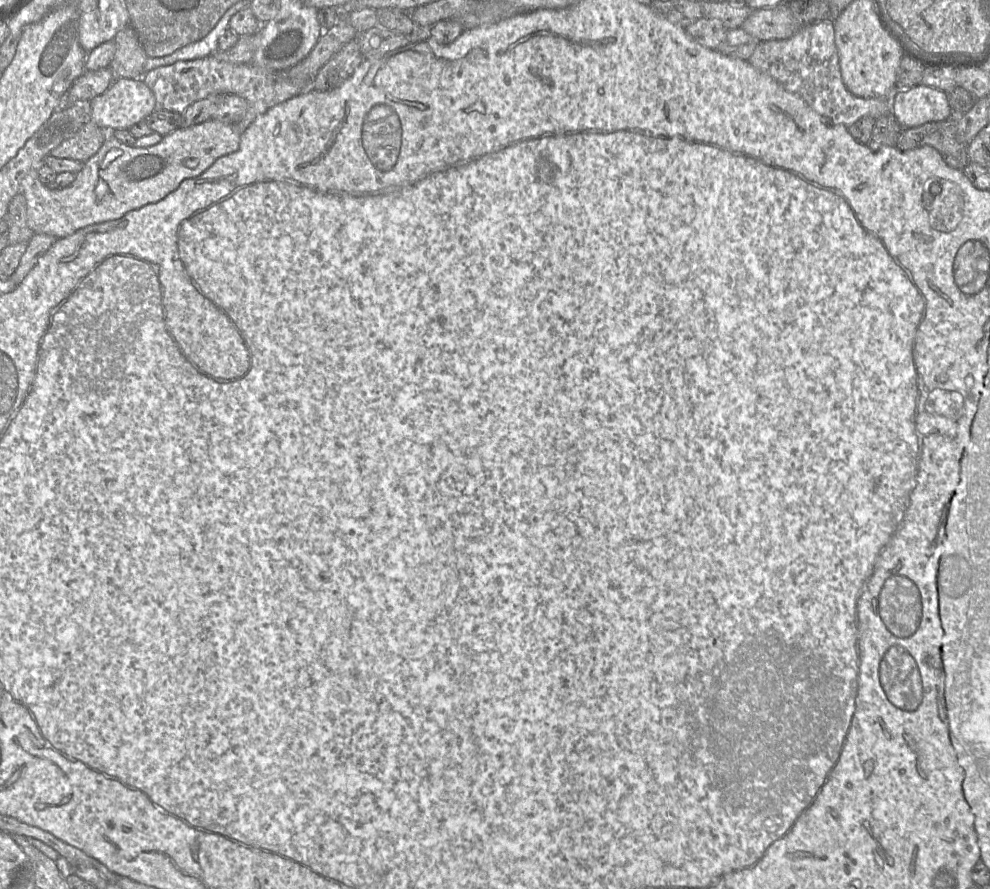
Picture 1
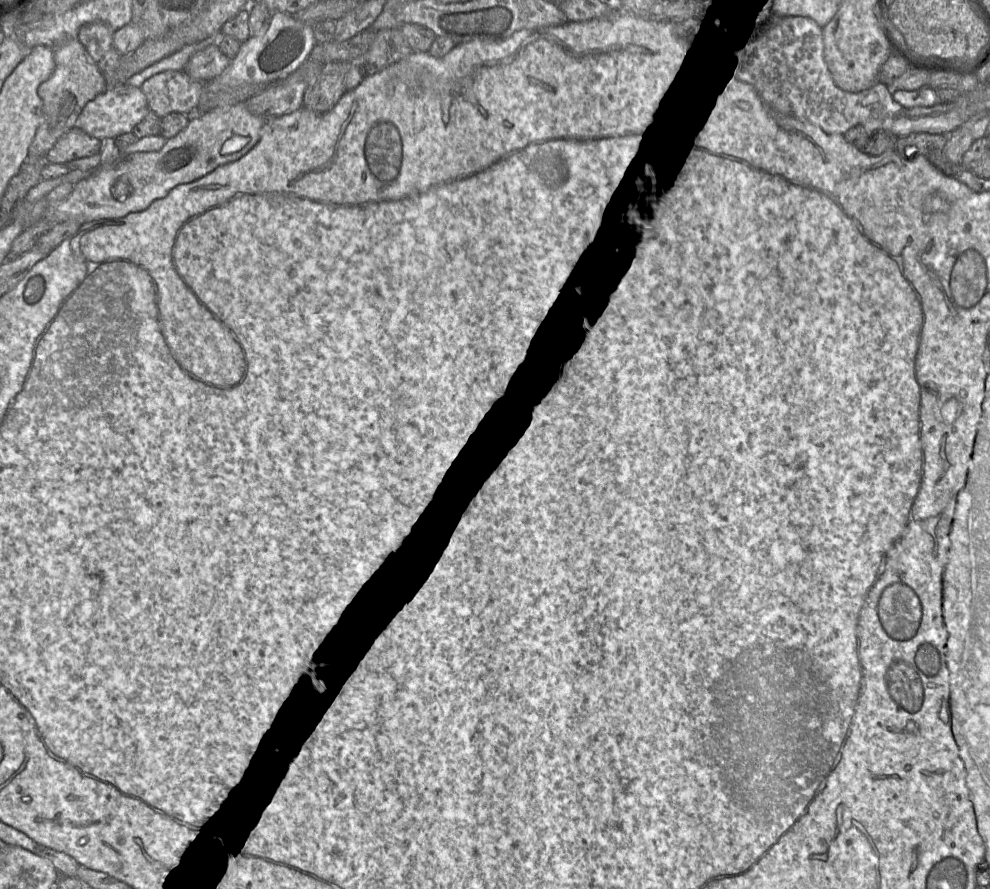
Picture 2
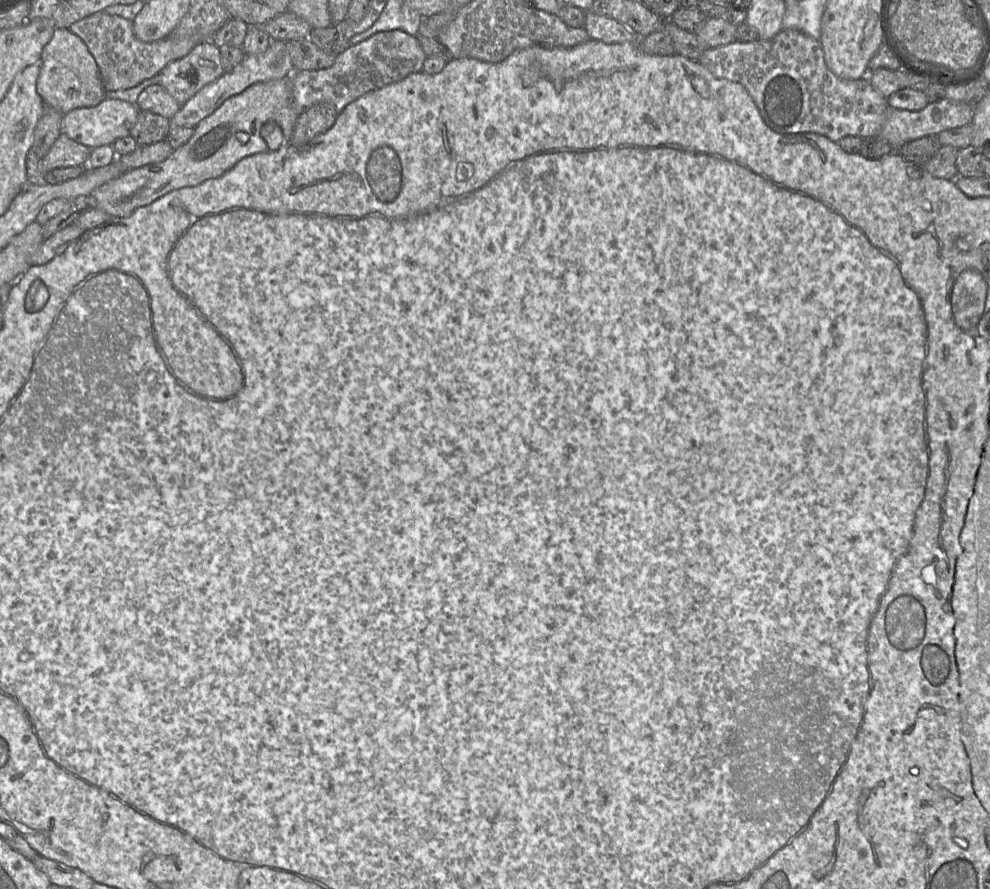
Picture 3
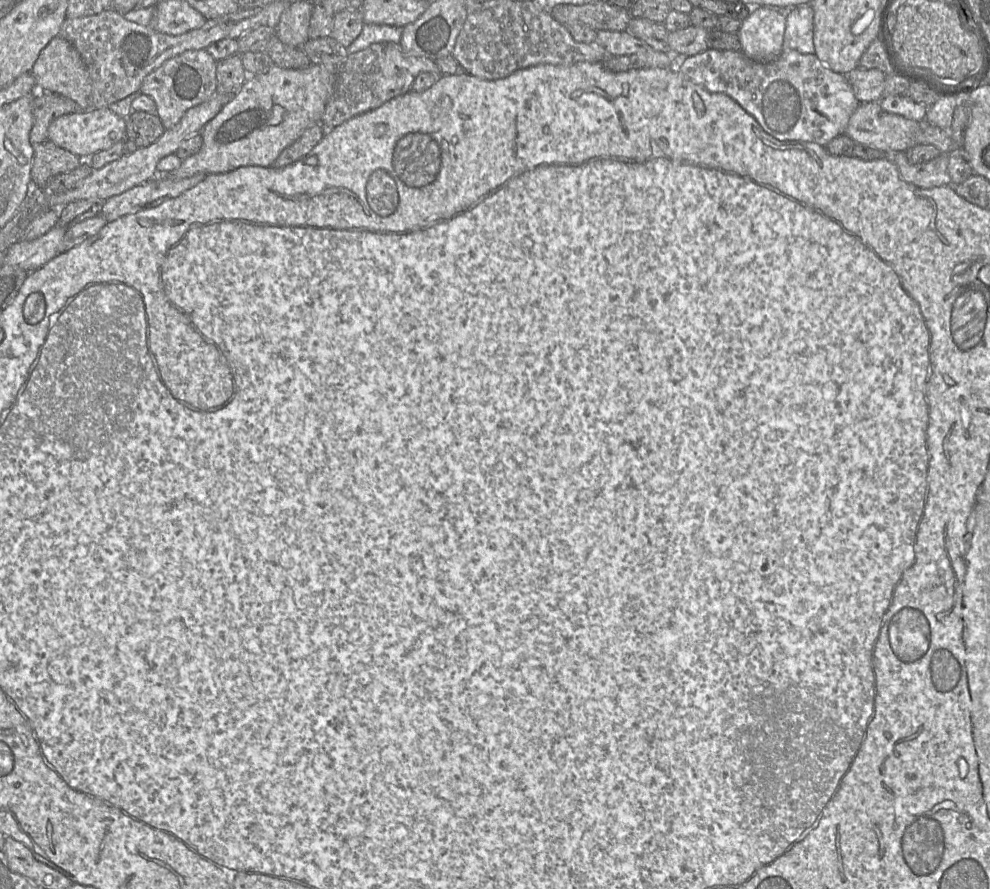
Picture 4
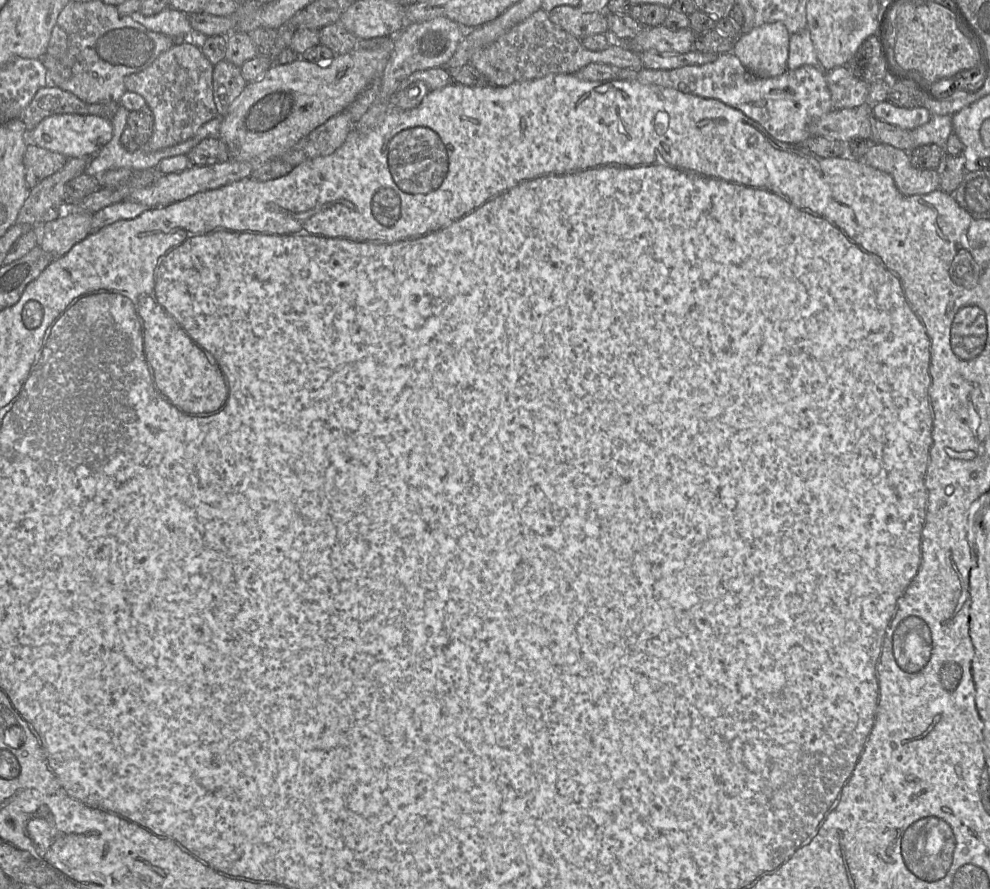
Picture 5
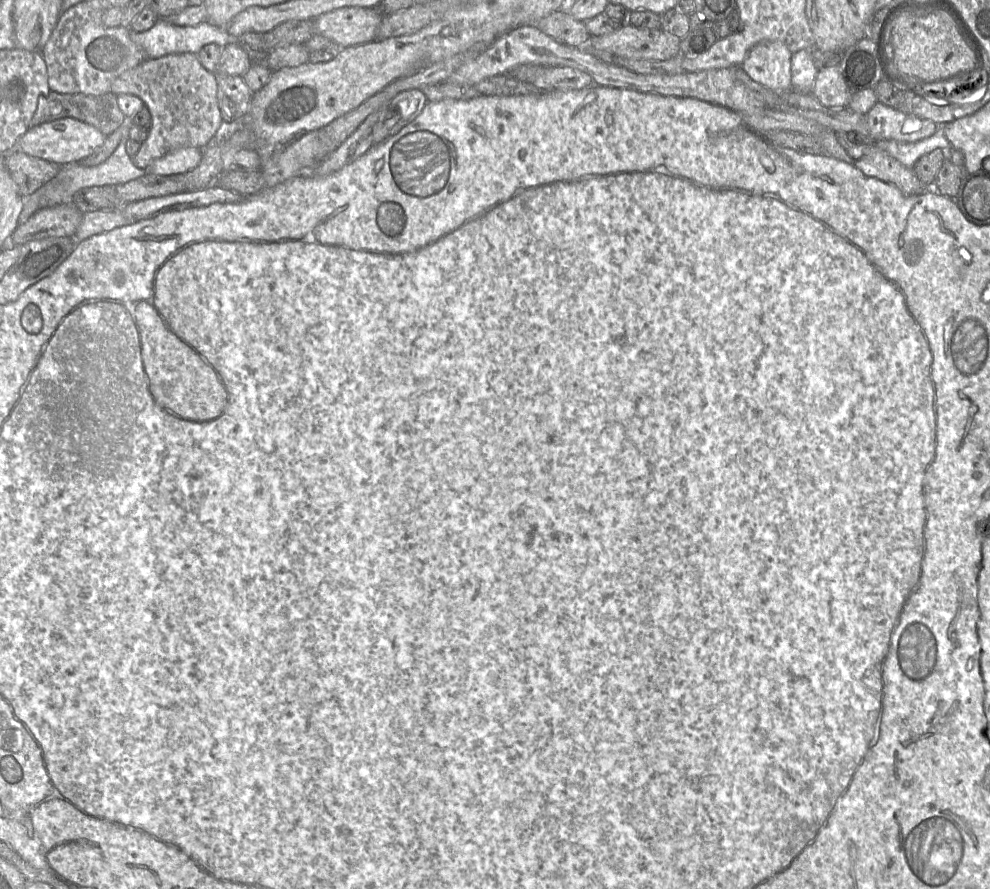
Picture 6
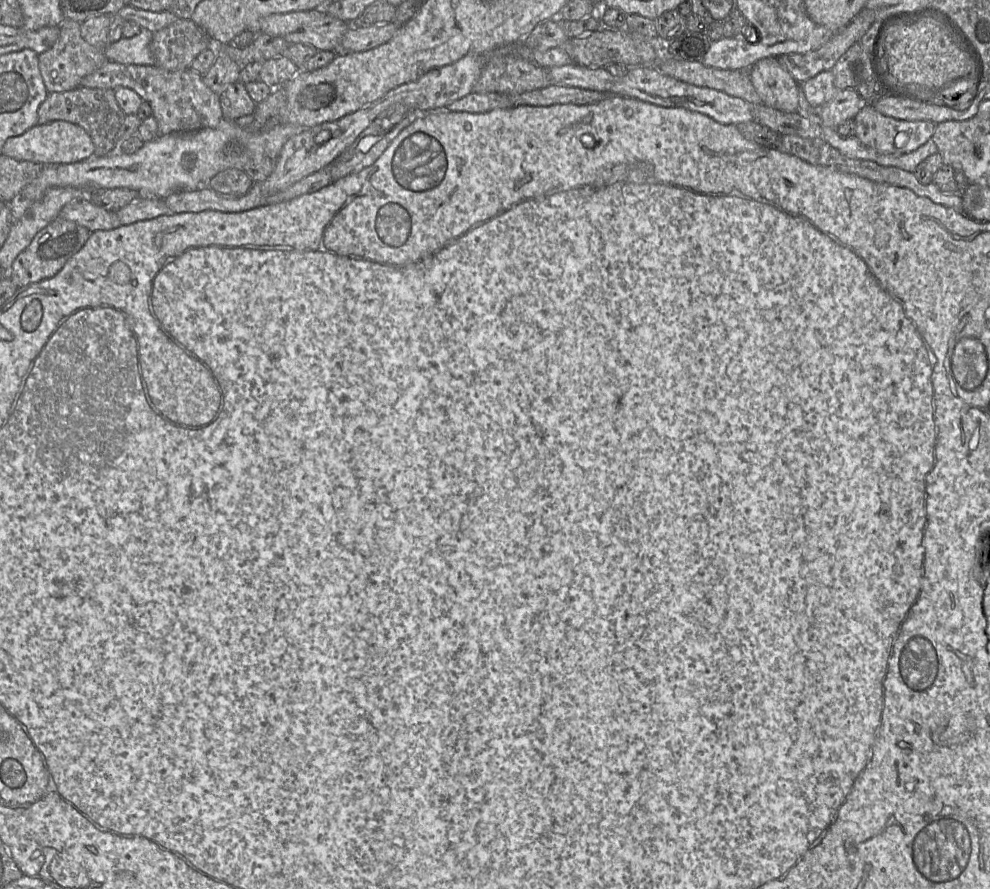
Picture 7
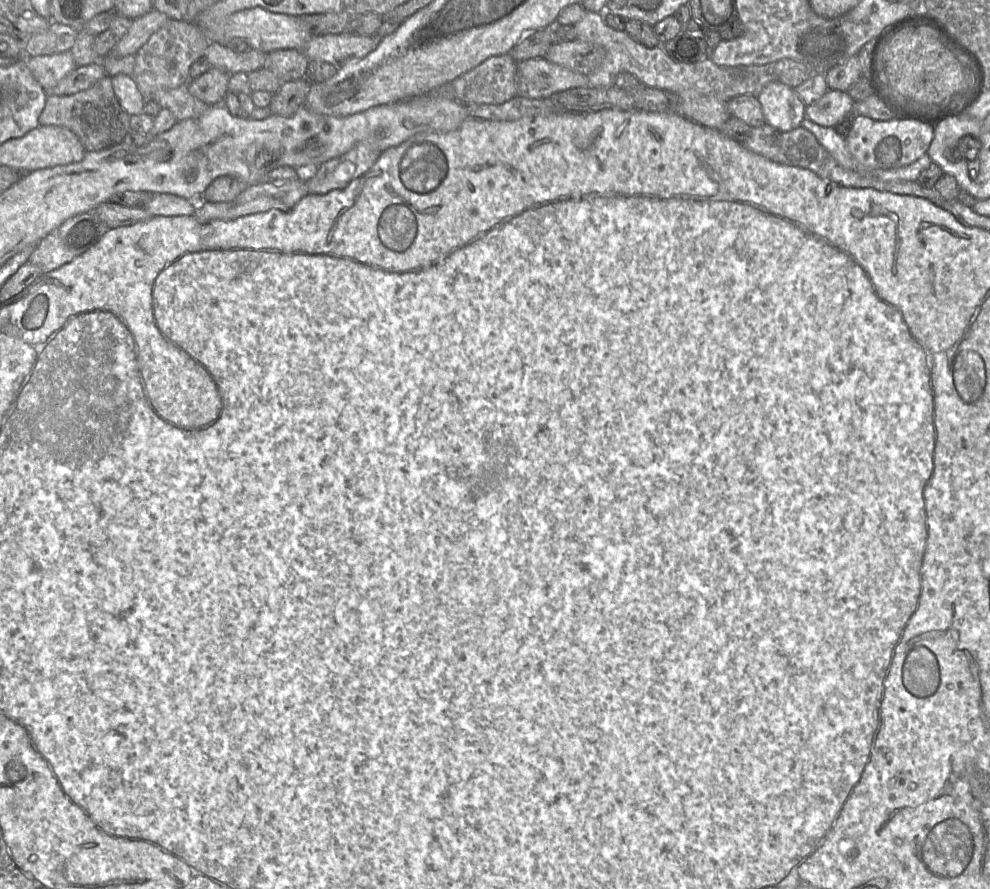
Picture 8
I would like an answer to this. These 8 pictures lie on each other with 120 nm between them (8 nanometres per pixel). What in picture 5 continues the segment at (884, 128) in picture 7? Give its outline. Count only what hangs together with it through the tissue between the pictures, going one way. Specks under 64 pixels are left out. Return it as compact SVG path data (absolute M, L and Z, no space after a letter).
M888 101L873 106L872 114L878 120L908 131L925 125L933 116L925 107L906 109L897 107Z

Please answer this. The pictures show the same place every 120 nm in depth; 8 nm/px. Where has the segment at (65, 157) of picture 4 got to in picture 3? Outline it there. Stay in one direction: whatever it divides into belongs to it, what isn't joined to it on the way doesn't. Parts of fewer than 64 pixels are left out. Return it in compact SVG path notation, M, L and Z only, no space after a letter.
M61 133L41 161L42 174L57 168L81 166L89 157L90 152L89 147Z

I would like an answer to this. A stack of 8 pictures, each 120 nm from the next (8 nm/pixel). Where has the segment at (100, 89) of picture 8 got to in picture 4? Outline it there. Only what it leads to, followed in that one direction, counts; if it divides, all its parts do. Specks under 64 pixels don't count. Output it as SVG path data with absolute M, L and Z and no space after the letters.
M37 90L34 94L33 126L30 132L33 149L34 145L48 140L48 128L55 119L64 114L82 111L80 106L70 98Z

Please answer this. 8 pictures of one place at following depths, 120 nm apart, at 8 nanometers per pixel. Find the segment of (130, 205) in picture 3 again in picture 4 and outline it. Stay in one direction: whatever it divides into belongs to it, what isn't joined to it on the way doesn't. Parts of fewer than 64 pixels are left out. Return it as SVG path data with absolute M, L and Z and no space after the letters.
M311 64L303 69L270 66L263 73L250 76L236 95L204 126L201 131L203 144L200 151L183 160L178 169L159 175L183 179L197 173L218 174L243 166L271 166L281 152L298 140L305 130L321 122L333 92L335 74L334 68Z

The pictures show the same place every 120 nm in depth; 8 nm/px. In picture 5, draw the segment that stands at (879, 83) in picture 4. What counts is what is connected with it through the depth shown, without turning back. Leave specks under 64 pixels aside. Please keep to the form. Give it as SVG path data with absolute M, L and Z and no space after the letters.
M841 66L826 72L833 110L857 108L867 101L870 85Z

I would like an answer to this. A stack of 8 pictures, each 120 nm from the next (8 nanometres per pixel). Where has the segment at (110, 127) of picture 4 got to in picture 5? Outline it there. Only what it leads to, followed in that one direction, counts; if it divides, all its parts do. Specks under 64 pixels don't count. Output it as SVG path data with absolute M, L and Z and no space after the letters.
M58 114L52 115L41 121L34 130L28 132L28 143L33 143L41 148L60 153L69 158L93 157L112 138L113 126L110 120L95 115Z

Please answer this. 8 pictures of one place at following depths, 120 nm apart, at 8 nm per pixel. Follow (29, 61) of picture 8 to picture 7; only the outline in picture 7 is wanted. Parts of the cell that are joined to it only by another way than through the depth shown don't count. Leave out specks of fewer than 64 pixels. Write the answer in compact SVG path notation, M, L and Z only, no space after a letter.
M64 20L59 26L60 36L56 43L38 58L38 66L49 93L73 90L81 80L105 64L108 60L104 51L88 44L81 36L80 23Z

